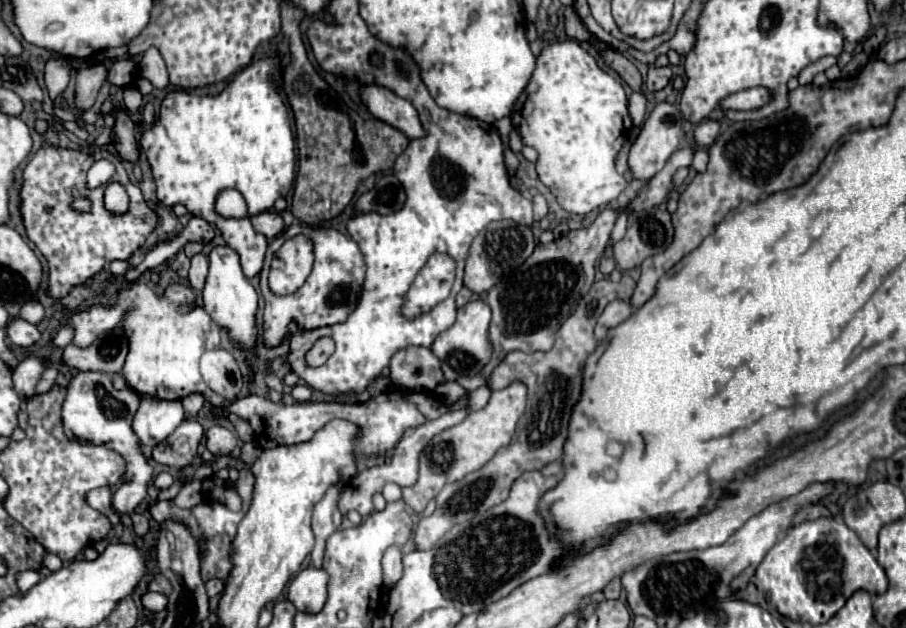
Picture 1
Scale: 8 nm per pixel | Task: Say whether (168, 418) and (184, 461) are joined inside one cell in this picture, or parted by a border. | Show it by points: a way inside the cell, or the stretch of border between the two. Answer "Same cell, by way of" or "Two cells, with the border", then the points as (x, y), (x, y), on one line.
Two cells, with the border (154, 447), (158, 445), (158, 443), (162, 443), (162, 441), (165, 441), (188, 417)

